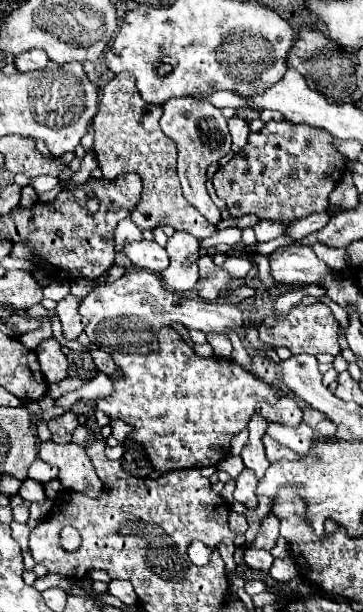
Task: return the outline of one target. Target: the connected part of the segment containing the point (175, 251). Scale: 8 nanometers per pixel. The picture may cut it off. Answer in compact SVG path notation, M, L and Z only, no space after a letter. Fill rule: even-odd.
M177 231L173 237L169 237L167 251L171 257L171 265L161 273L161 277L165 277L173 291L193 289L199 279L199 239L195 239L191 233Z

